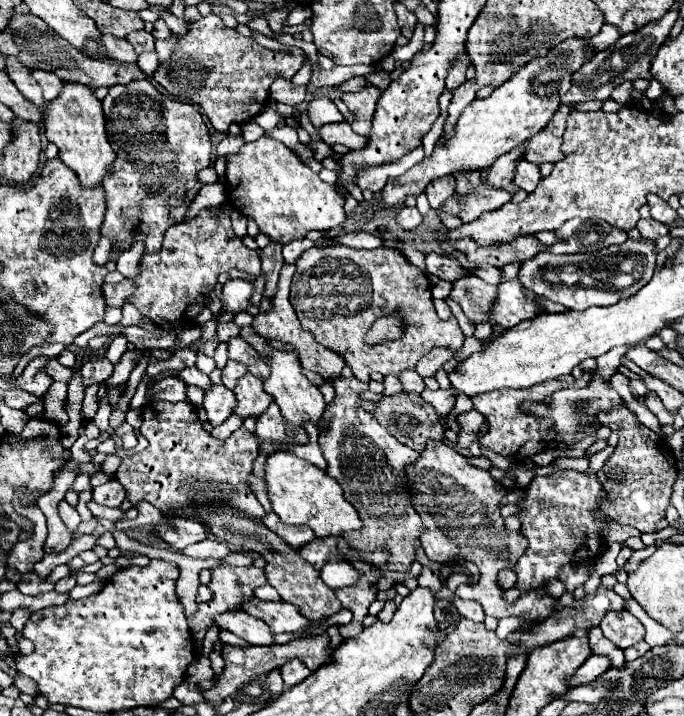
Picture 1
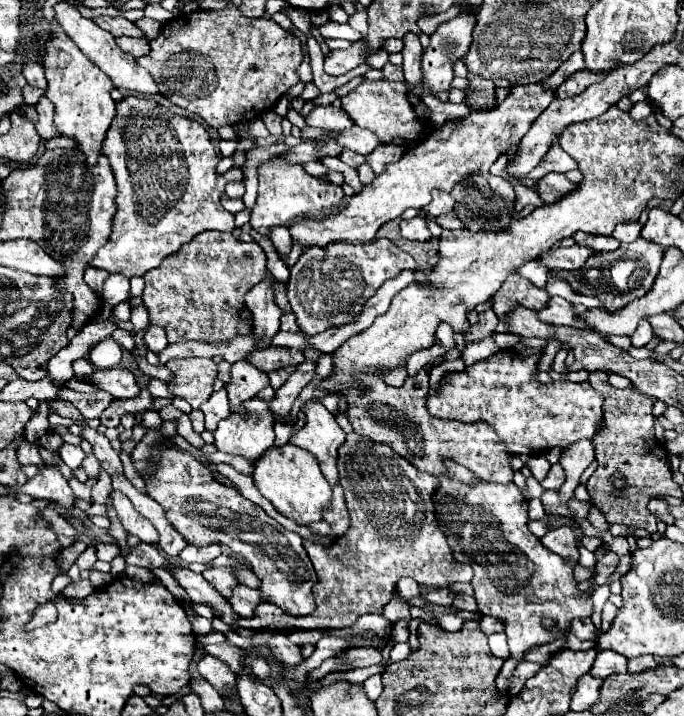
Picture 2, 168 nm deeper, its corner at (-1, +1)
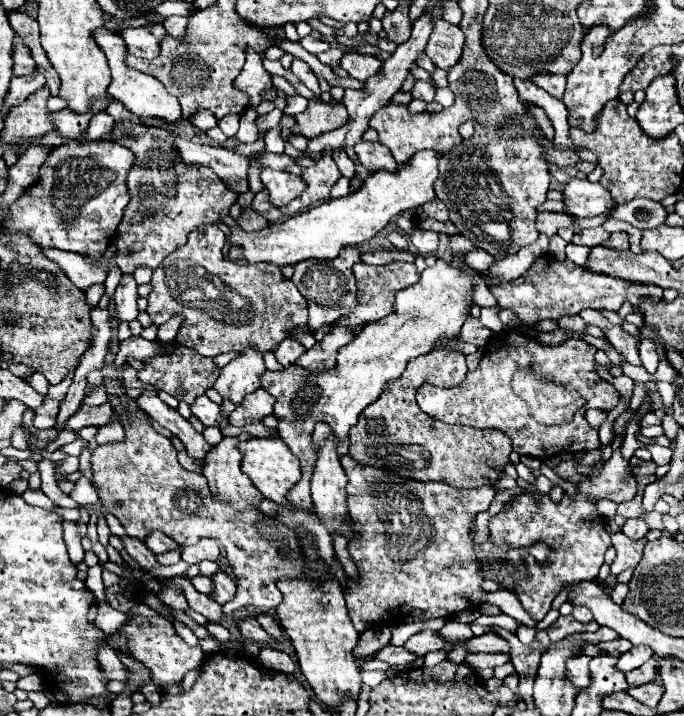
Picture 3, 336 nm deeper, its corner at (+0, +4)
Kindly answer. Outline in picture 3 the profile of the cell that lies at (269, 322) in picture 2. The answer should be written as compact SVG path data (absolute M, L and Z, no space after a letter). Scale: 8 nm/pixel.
M248 347L248 351L240 351L226 367L222 367L214 389L238 405L246 393L252 393L260 387L264 371L264 353Z

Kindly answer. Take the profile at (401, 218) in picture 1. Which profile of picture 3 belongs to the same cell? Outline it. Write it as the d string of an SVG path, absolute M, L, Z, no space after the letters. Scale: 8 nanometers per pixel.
M414 223L414 229L410 233L410 241L420 253L436 253L436 249L438 249L438 233L424 231L424 229L420 229L418 223Z

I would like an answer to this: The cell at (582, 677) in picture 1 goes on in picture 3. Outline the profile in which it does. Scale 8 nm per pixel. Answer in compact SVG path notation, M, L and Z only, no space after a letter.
M632 647L630 651L626 651L626 653L622 653L622 655L618 657L616 667L618 667L622 673L628 673L628 671L640 667L642 663L646 663L650 657L652 657L652 649L648 649L648 647Z

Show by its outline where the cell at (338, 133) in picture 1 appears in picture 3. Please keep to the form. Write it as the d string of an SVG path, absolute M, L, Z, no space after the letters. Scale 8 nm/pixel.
M360 139L354 145L354 151L358 155L358 159L370 169L370 171L394 171L396 169L396 161L392 157L392 153L388 151L388 147L384 147L380 141L366 141Z

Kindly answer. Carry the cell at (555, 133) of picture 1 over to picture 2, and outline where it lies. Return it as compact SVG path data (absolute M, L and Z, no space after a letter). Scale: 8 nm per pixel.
M555 140L551 150L545 154L545 158L539 162L539 166L533 168L533 172L529 174L529 180L537 180L549 172L569 172L569 170L575 170L577 168L577 162L567 154L563 152L563 148L559 146L559 142Z

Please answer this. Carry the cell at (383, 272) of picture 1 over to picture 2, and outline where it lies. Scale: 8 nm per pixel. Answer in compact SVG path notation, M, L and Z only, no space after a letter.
M385 238L373 240L369 244L335 242L327 248L313 246L305 250L291 268L287 282L287 296L297 316L299 328L305 334L315 336L327 328L353 322L377 288L385 280L395 278L405 268L417 268L415 260Z

